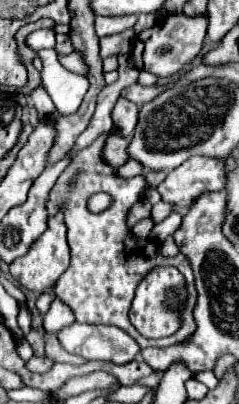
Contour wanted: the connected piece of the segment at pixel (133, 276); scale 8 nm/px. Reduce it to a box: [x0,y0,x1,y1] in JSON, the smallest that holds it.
[46,134,196,348]

